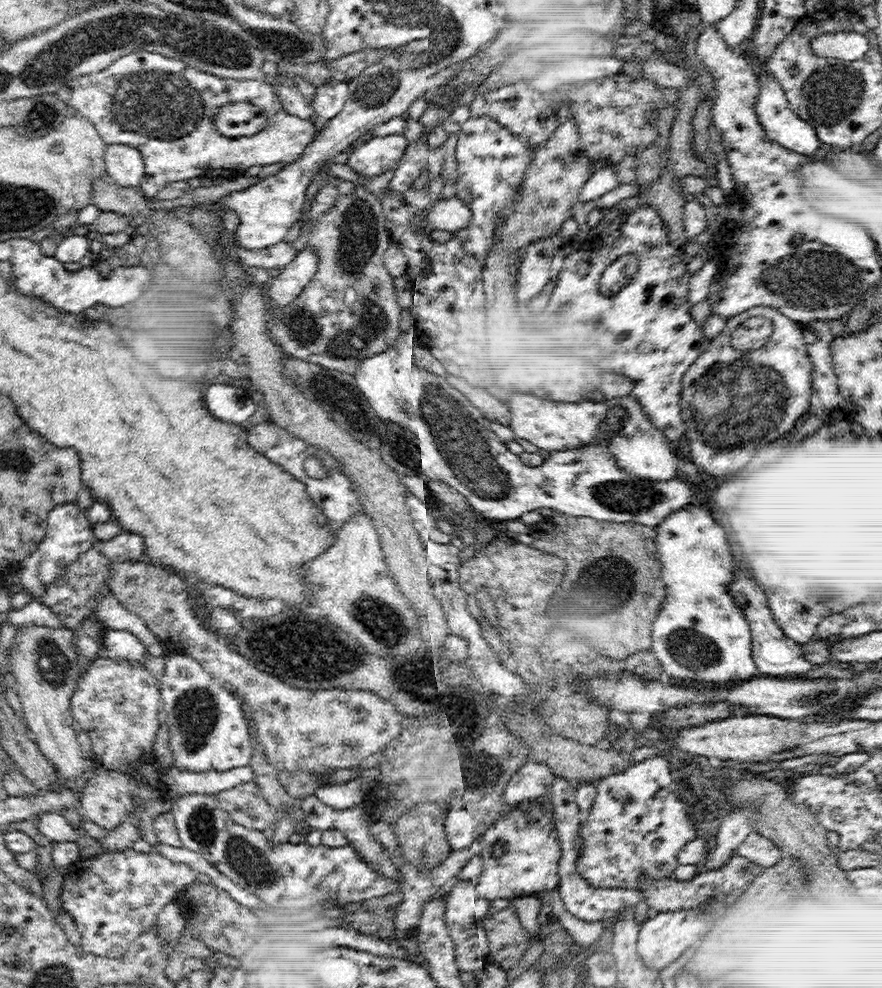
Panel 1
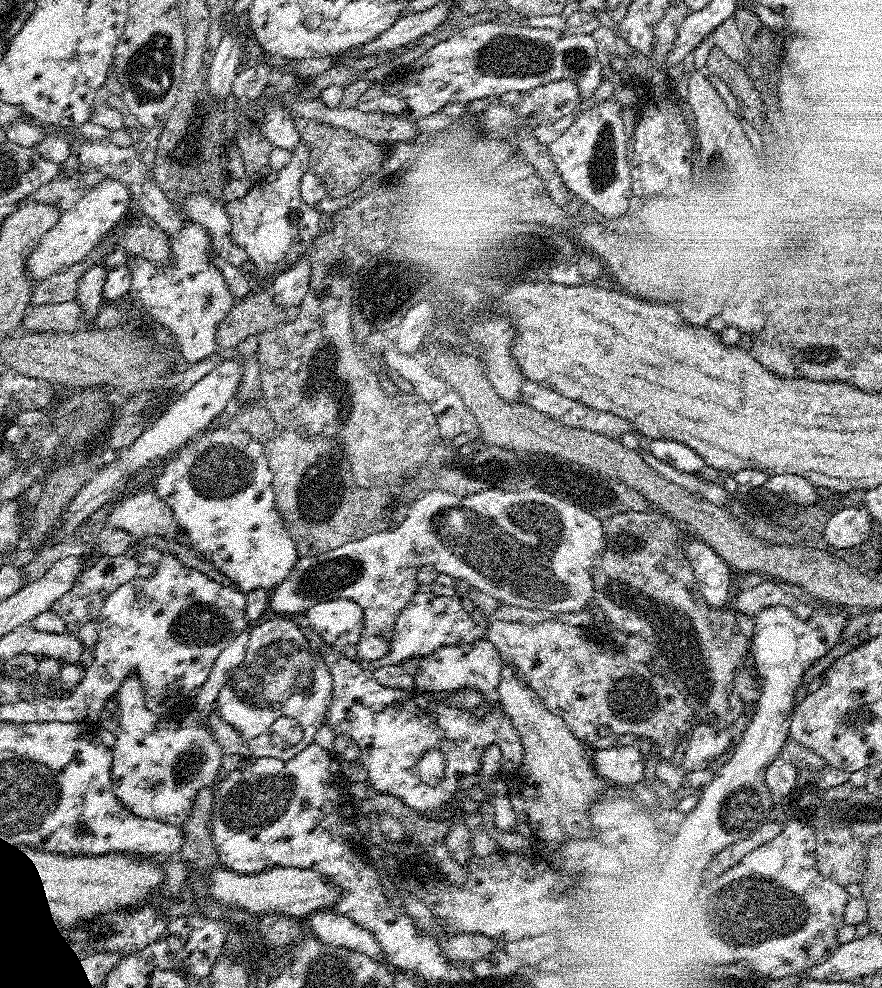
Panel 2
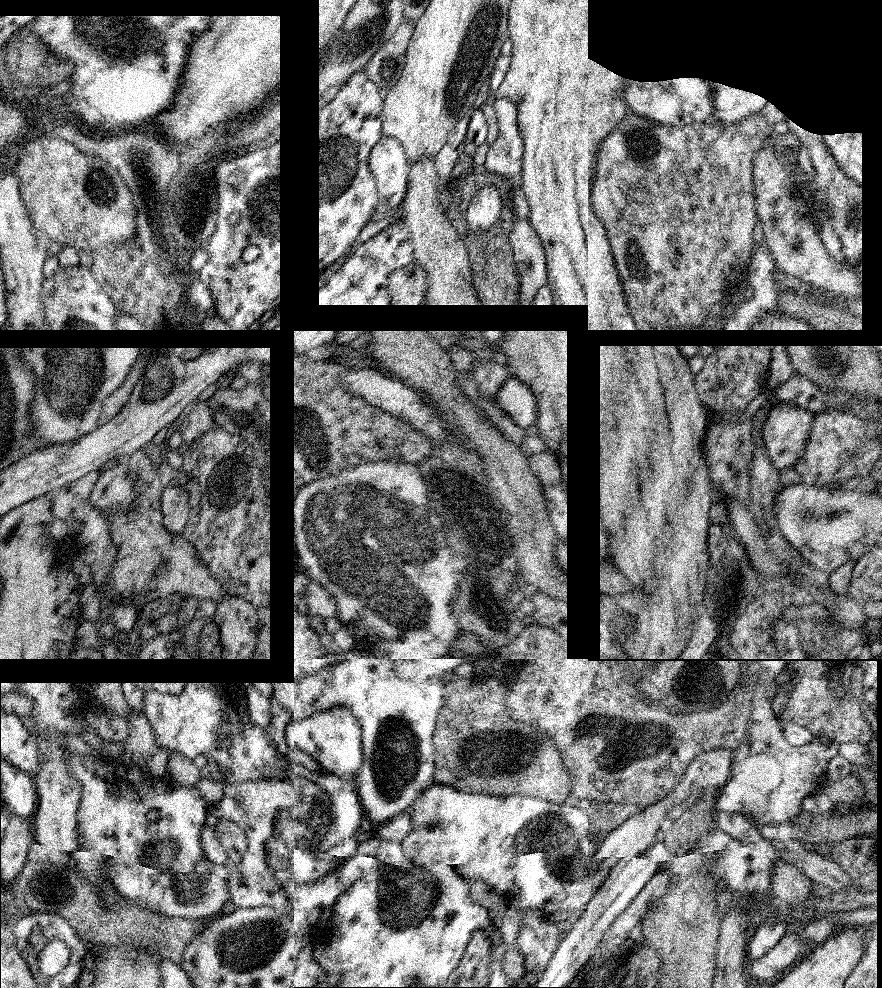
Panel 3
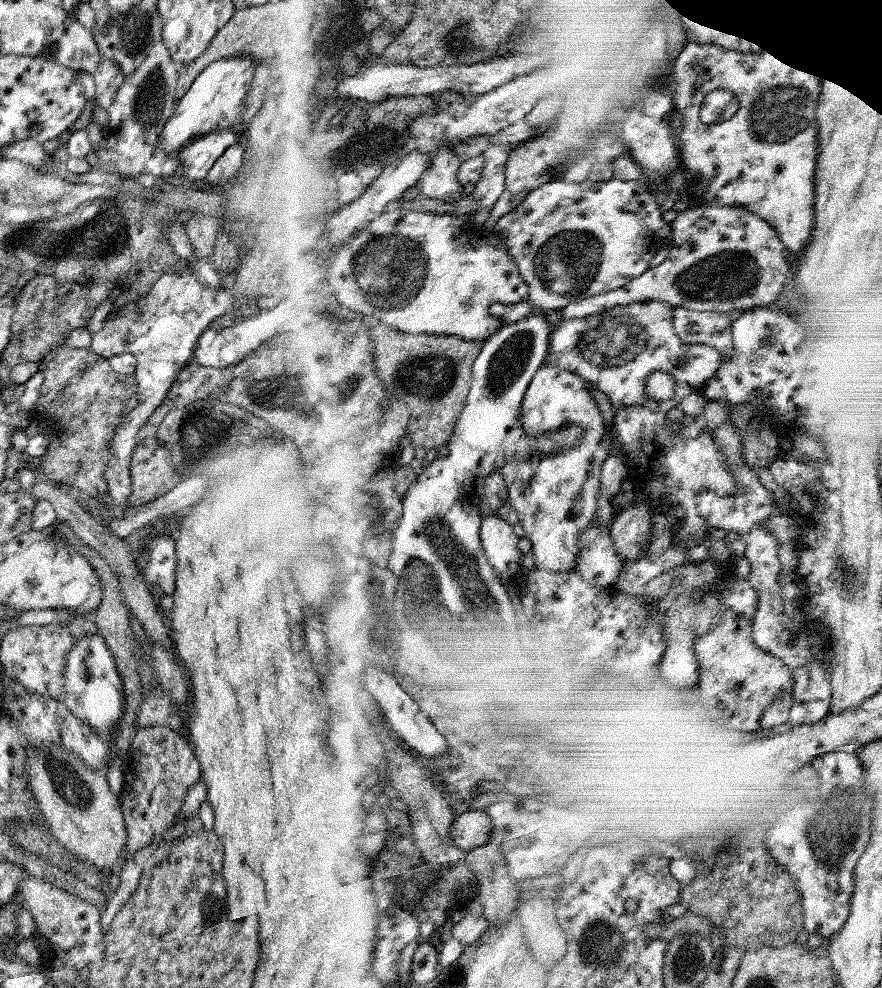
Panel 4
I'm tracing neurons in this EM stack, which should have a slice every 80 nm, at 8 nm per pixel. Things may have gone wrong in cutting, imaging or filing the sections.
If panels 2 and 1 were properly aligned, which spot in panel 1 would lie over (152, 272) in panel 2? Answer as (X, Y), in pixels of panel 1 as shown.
(657, 848)

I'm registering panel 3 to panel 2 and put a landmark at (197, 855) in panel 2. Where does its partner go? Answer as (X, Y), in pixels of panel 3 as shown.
(148, 936)

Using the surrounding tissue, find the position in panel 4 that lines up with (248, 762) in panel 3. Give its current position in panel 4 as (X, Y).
(639, 419)

